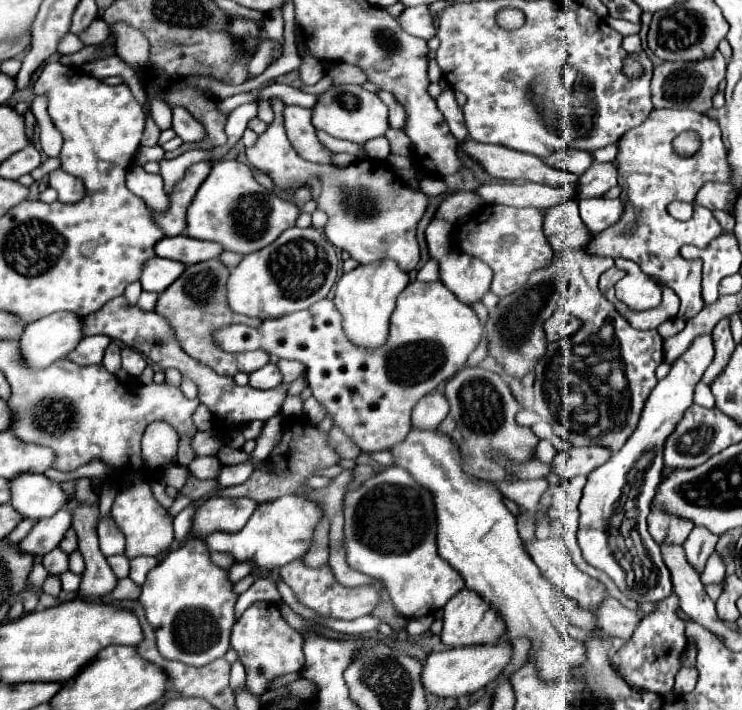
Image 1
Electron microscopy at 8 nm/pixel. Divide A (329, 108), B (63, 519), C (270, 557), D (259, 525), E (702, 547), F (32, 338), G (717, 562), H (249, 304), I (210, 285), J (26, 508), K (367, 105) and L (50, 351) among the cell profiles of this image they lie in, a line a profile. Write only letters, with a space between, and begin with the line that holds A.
A K
B
C D
E
F L
G
H
I
J

